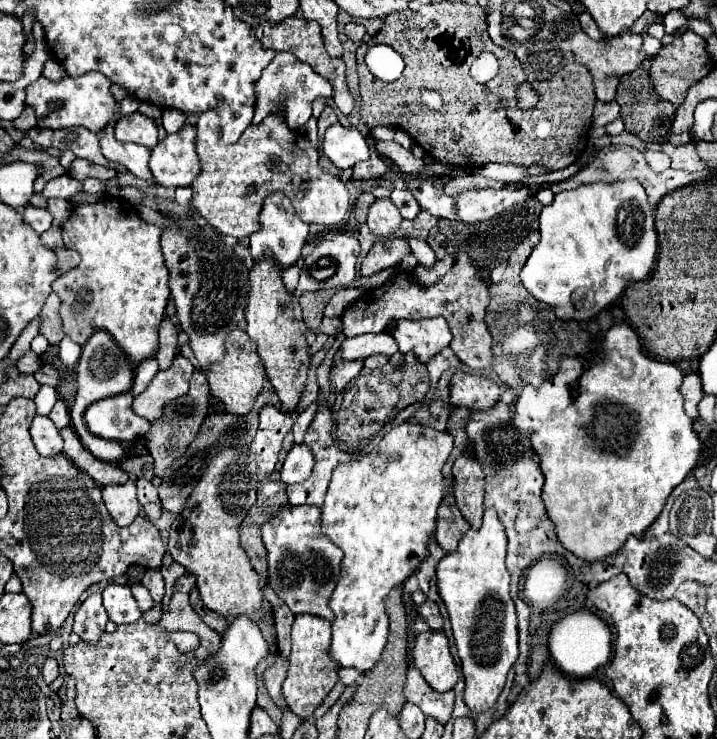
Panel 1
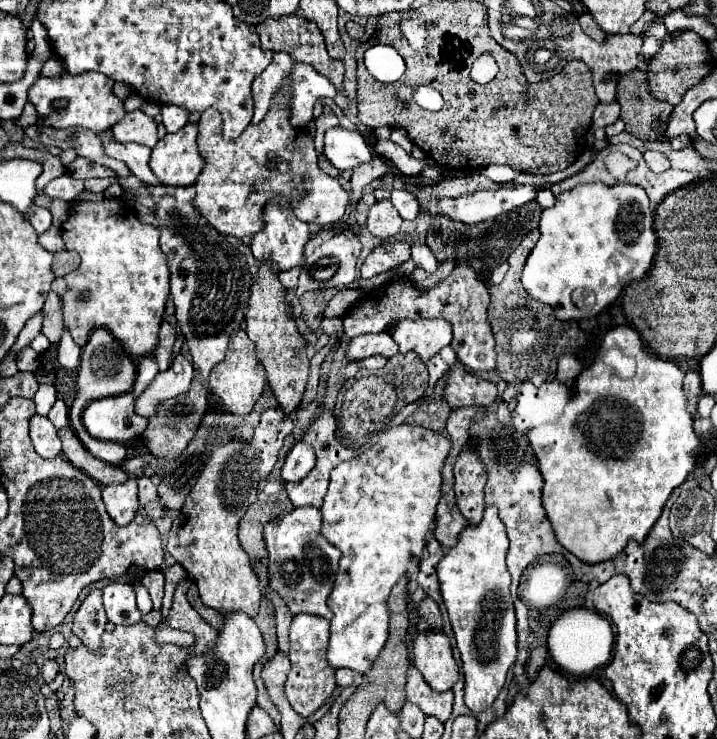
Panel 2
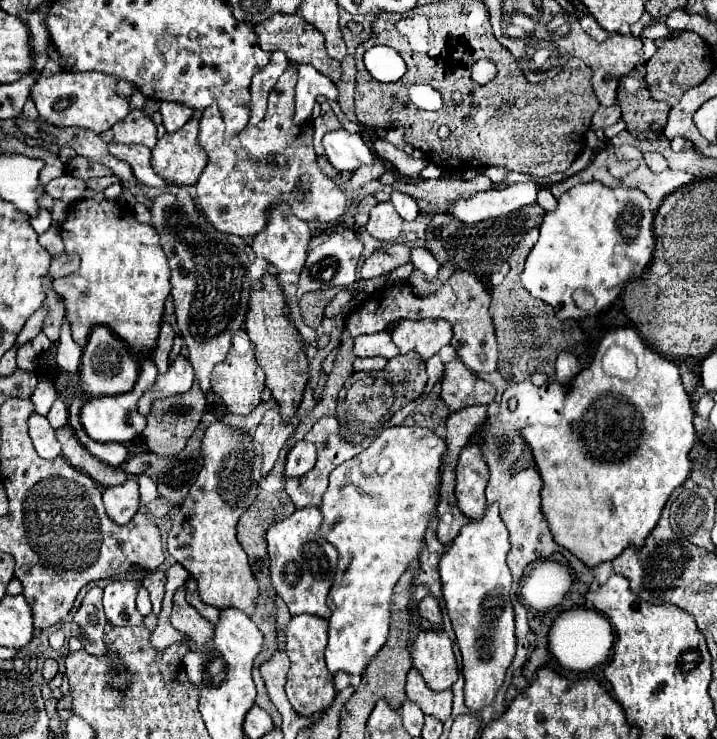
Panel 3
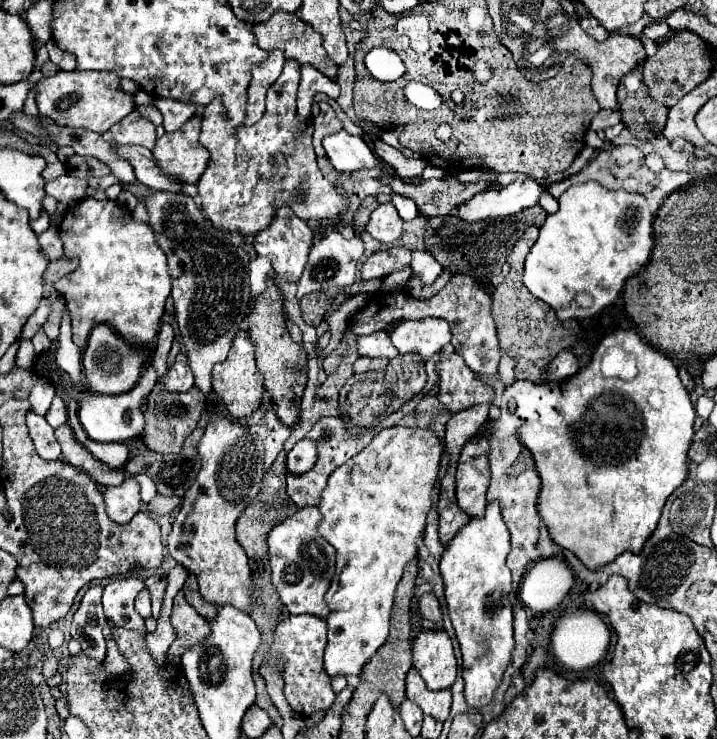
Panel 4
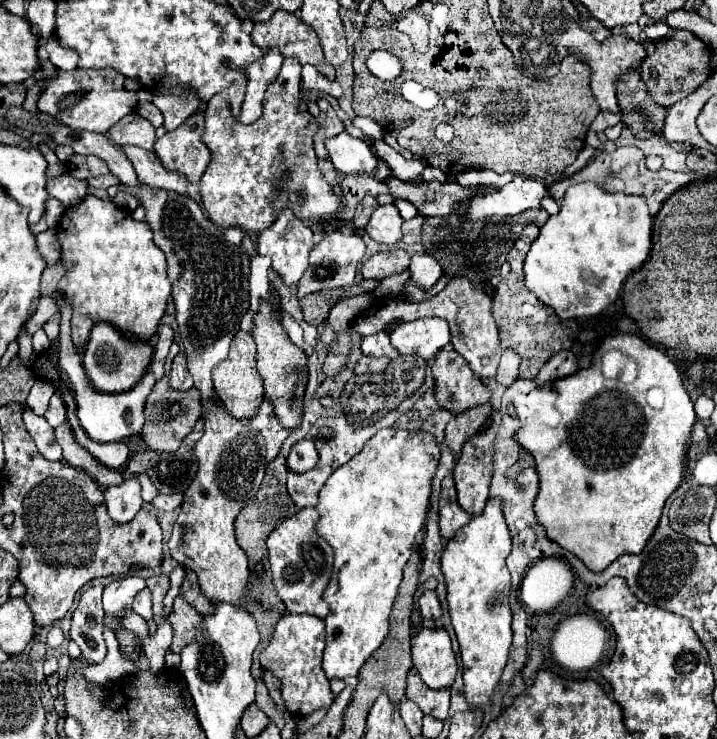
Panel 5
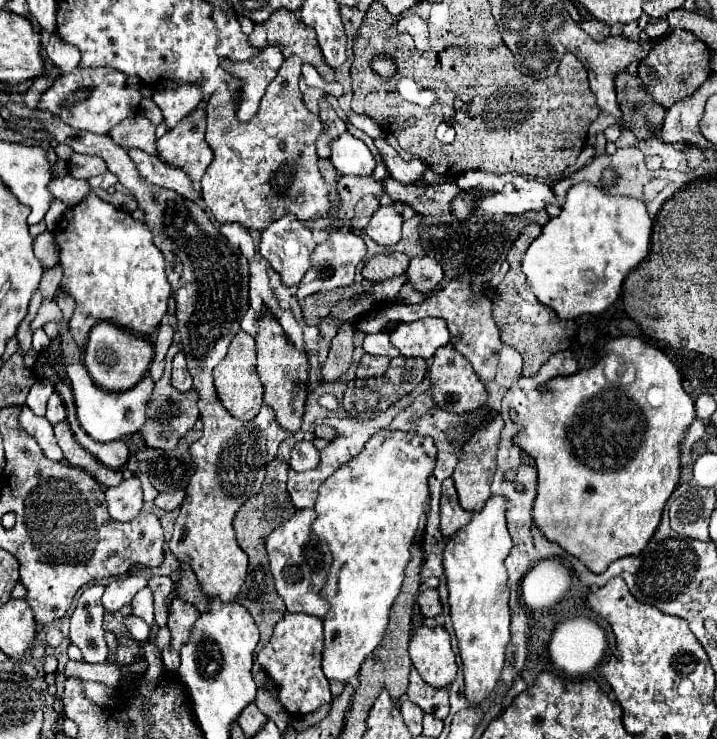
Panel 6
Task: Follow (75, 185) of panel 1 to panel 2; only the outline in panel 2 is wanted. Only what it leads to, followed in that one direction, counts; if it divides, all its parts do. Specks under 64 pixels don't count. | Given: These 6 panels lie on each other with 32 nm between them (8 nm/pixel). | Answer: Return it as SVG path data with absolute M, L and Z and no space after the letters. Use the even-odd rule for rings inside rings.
M64 174L64 176L58 176L58 178L50 180L44 188L44 194L48 194L50 198L60 198L64 202L74 202L80 196L82 190L84 190L82 180L76 180L72 176Z

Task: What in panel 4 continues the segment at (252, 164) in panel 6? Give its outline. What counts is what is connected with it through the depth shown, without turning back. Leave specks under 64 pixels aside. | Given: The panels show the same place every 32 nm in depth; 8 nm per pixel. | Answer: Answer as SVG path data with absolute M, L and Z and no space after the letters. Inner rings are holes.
M286 60L284 70L280 78L270 86L266 94L266 110L260 122L252 126L240 126L240 128L226 128L226 110L220 98L212 100L204 110L202 120L202 134L200 142L210 152L210 162L206 172L202 174L198 186L198 202L202 210L206 212L208 220L220 228L220 230L236 230L244 236L258 234L260 230L268 228L276 216L276 210L280 206L290 206L294 214L302 220L332 220L338 218L346 202L336 192L336 188L322 176L322 172L316 166L316 154L312 146L312 134L314 134L314 120L300 118L296 110L296 94L298 94L298 82L300 82L300 64L296 60Z

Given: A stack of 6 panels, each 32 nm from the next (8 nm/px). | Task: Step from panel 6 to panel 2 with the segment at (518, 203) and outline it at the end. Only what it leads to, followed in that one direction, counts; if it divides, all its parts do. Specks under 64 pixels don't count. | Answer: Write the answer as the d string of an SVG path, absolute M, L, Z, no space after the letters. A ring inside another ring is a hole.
M508 184L508 186L502 186L502 188L496 188L496 190L482 190L482 192L474 192L474 194L468 194L468 196L460 196L456 200L432 200L430 198L430 190L424 190L418 194L418 202L430 212L430 214L444 214L452 220L460 220L464 224L478 224L478 222L484 222L488 218L494 218L494 216L500 216L500 214L506 214L518 206L524 206L528 202L536 200L536 186L532 184Z

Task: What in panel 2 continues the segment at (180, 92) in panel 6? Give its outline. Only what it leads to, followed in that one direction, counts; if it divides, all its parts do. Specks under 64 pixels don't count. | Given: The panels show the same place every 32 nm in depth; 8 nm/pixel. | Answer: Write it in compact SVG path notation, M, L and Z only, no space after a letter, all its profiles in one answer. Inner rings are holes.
M162 104L160 112L162 112L162 118L164 118L162 124L166 126L166 132L180 130L190 118L190 112L186 108L180 108L180 106L174 106L174 104Z

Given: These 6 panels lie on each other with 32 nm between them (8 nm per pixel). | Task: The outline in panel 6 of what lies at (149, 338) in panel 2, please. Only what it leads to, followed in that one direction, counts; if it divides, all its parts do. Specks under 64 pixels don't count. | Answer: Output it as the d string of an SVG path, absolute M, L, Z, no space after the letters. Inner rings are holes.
M90 192L86 200L66 210L64 218L54 230L54 236L60 246L60 266L64 270L60 288L76 300L76 310L70 318L70 330L80 348L86 346L88 334L98 322L112 322L116 326L130 328L130 332L138 336L148 336L160 324L168 310L166 302L170 296L170 284L164 272L164 256L154 246L152 234L142 222L134 220L124 210L116 210L110 202Z

